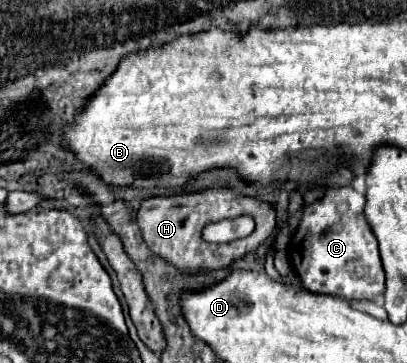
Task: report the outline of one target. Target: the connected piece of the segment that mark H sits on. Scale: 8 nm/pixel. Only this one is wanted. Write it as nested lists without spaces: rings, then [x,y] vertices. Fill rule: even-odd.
[[[207,189],[193,195],[145,199],[137,213],[137,223],[143,231],[143,239],[147,241],[153,253],[165,257],[179,269],[199,271],[199,269],[221,269],[229,265],[233,259],[239,259],[245,253],[257,249],[257,245],[263,243],[275,229],[275,211],[267,203],[261,203],[259,199],[237,195],[233,189]],[[239,215],[251,215],[255,219],[255,231],[249,237],[221,245],[205,243],[201,239],[201,229],[207,223],[233,219]]]

